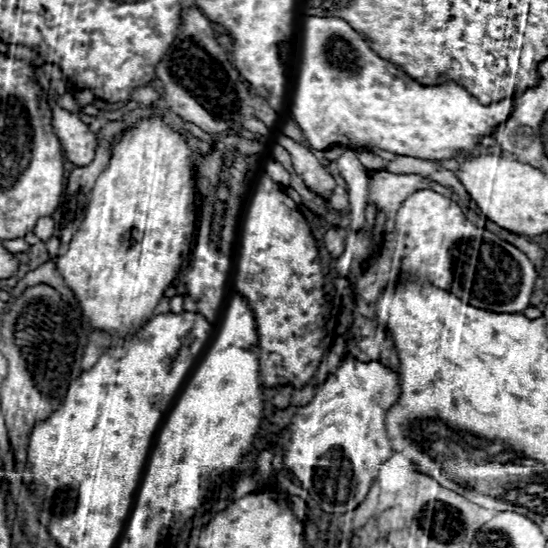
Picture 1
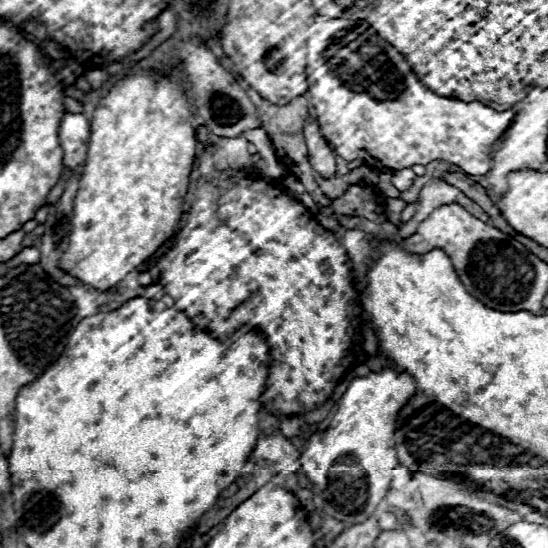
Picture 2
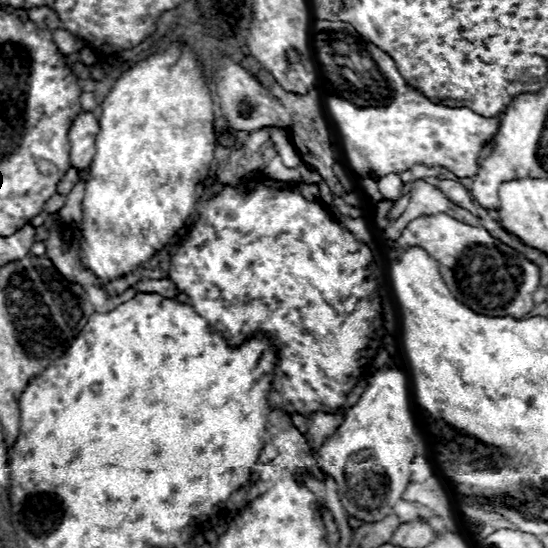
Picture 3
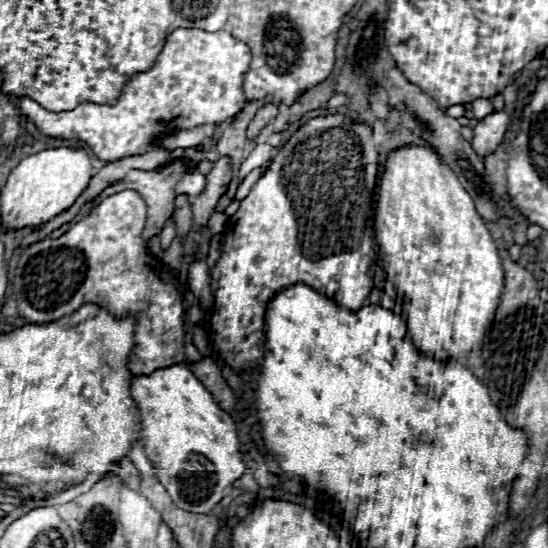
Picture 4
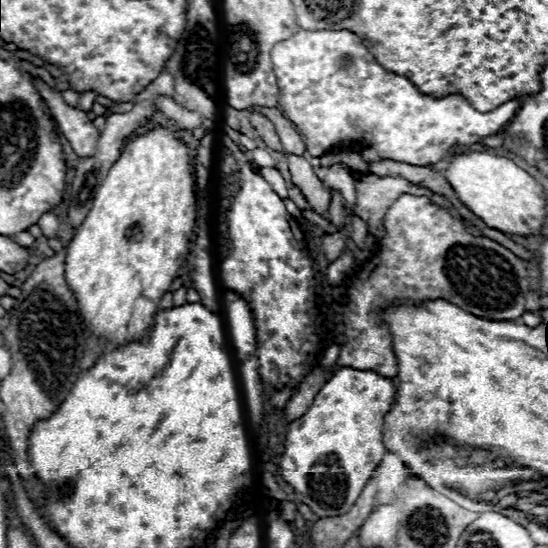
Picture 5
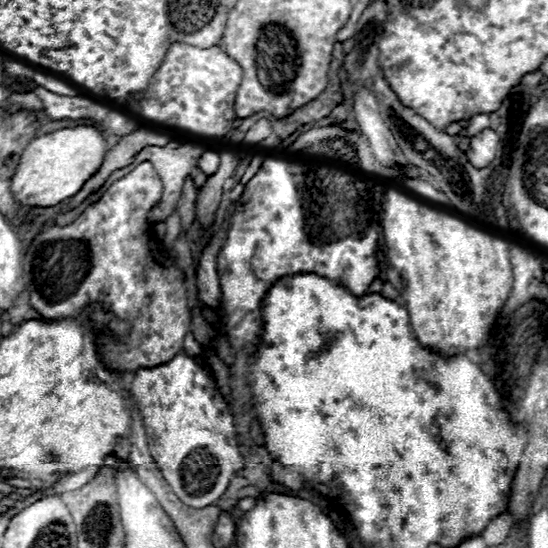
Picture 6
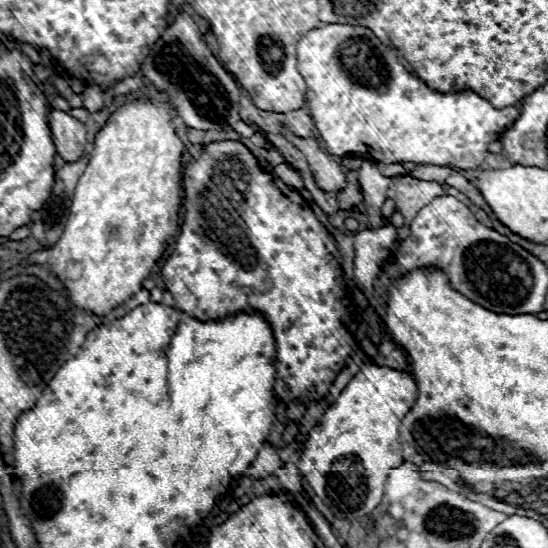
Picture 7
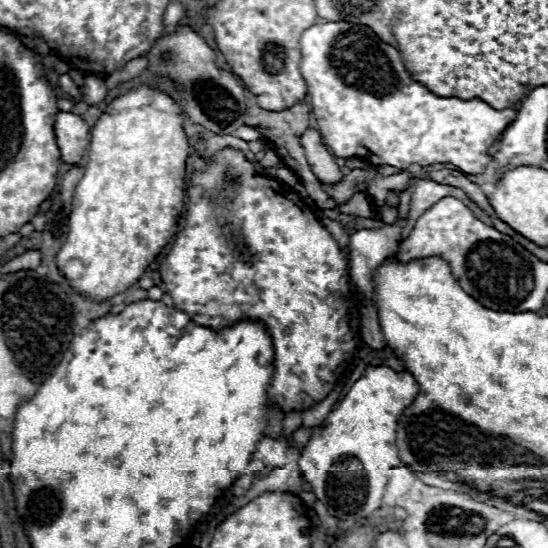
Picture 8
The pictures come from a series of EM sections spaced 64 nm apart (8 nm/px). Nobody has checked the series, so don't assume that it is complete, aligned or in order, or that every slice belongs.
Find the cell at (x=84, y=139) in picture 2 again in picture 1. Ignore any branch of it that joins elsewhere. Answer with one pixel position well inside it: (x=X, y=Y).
(x=79, y=144)

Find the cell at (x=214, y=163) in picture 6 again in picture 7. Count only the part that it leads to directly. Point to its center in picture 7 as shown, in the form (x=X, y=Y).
(x=374, y=186)

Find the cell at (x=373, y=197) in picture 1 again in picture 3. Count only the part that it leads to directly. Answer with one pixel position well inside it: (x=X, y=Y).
(x=427, y=200)

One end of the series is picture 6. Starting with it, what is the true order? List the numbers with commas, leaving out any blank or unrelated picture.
6, 4, 5, 1, 7, 8, 2, 3

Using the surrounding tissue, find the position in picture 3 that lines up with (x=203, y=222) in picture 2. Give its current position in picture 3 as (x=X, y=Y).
(x=216, y=219)

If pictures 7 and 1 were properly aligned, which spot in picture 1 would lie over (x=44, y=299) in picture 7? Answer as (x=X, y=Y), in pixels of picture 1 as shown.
(x=60, y=305)

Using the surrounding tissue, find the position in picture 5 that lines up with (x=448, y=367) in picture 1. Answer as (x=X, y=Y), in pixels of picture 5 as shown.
(x=446, y=373)

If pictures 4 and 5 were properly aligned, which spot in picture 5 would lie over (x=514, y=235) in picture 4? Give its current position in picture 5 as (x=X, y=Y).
(x=53, y=233)

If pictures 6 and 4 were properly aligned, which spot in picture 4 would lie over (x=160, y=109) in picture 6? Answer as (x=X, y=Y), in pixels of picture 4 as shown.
(x=167, y=90)

